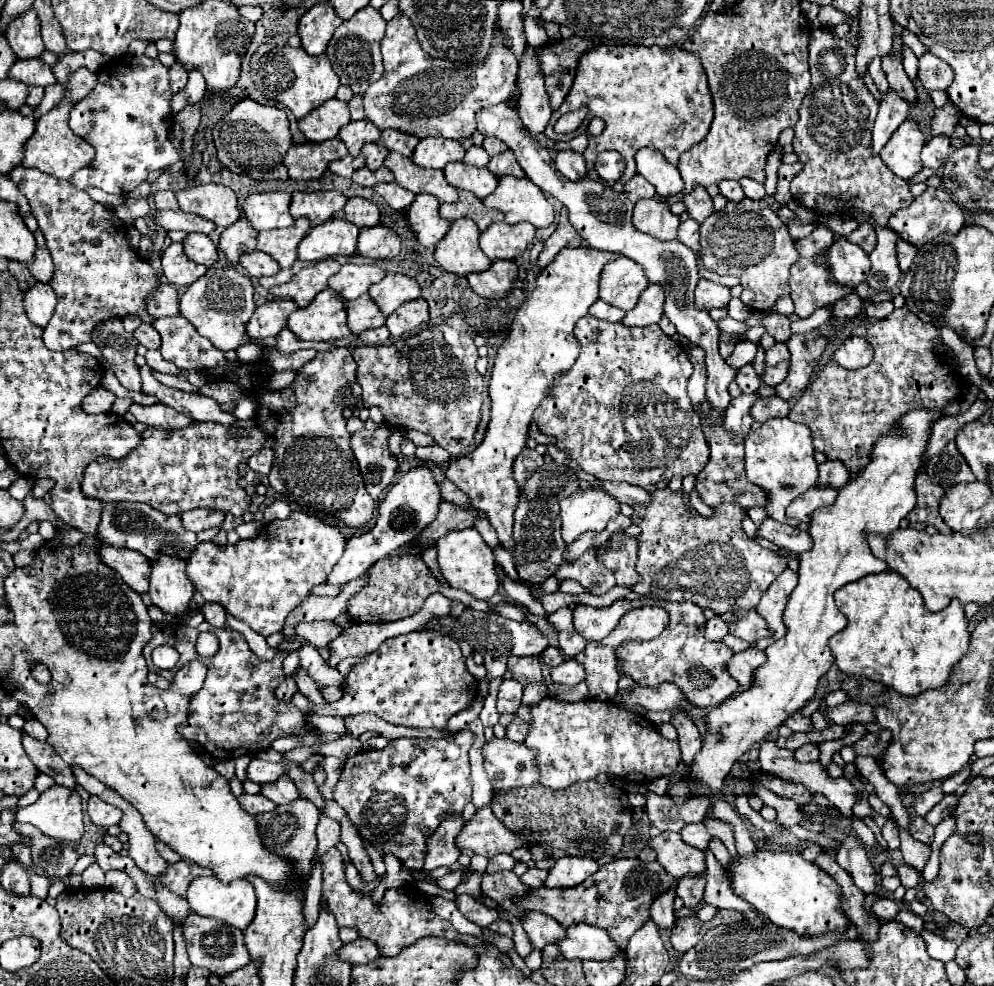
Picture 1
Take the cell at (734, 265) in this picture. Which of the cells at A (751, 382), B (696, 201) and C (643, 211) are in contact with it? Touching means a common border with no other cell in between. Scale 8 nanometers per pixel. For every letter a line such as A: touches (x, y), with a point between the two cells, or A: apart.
A: apart
B: touches (703, 220)
C: touches (677, 230)

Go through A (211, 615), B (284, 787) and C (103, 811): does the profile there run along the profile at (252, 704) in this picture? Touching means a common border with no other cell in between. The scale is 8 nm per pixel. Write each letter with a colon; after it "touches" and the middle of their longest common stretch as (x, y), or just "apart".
A: touches (215, 626)
B: apart
C: apart

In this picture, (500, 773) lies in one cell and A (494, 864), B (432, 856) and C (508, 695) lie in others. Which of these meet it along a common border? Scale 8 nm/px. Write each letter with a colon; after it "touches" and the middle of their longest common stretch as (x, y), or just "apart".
A: apart
B: apart
C: apart

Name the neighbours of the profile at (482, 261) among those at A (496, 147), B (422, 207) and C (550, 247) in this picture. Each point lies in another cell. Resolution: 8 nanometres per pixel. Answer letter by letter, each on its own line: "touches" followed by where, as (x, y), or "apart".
A: apart
B: touches (443, 236)
C: apart

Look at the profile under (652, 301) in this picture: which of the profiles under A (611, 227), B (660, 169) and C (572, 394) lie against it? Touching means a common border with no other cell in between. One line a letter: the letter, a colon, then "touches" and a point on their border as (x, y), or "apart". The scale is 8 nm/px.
A: touches (664, 293)
B: apart
C: touches (637, 325)

